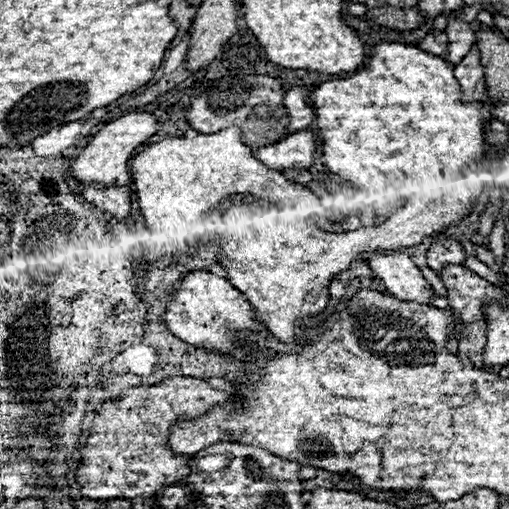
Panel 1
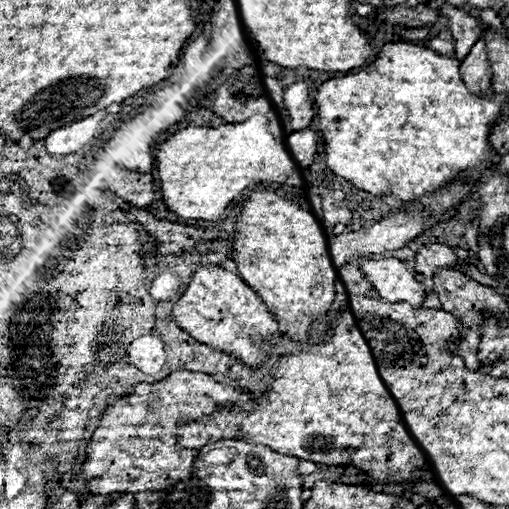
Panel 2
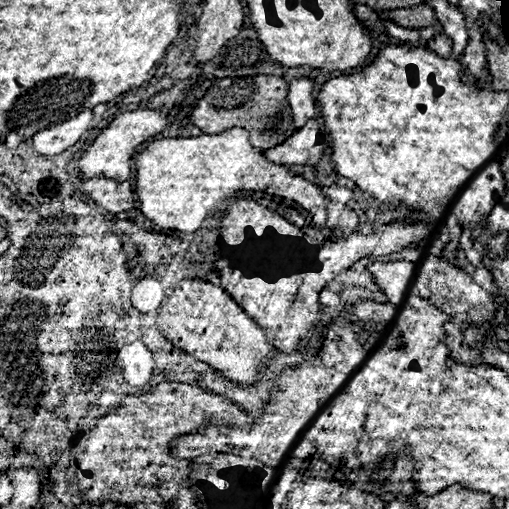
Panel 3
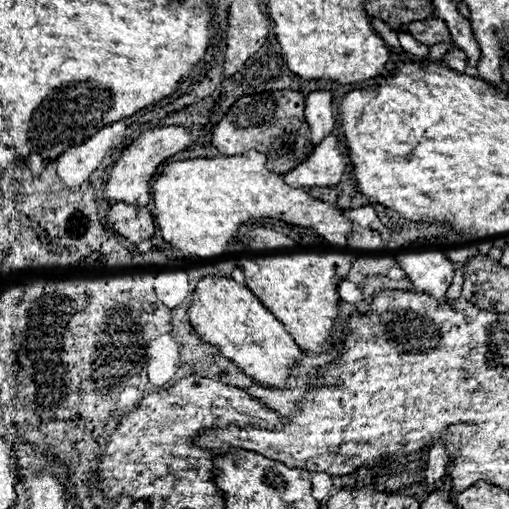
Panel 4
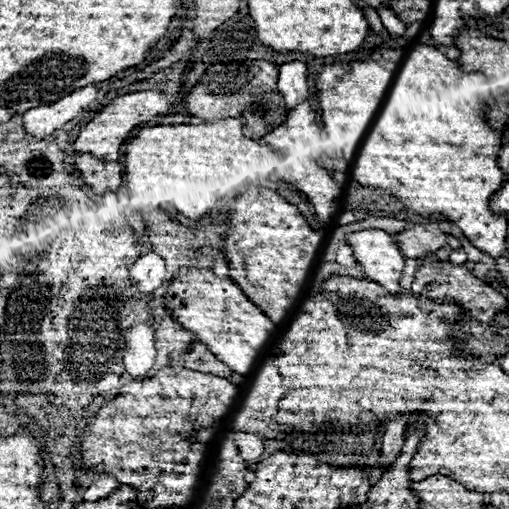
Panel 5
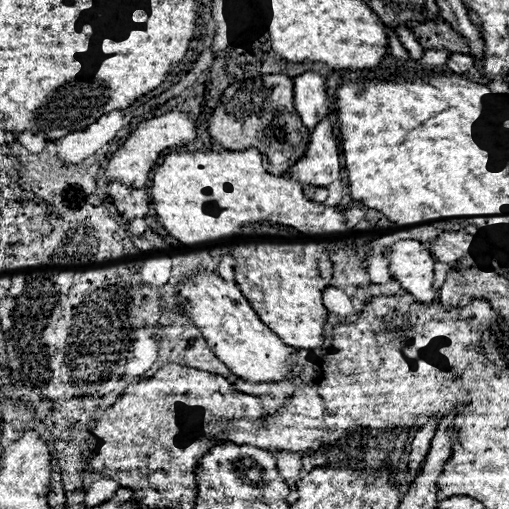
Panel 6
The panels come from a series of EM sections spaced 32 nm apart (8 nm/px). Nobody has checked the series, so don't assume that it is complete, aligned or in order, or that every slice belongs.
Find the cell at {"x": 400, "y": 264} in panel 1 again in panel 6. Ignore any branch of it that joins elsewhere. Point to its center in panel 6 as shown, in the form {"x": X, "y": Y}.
{"x": 410, "y": 262}

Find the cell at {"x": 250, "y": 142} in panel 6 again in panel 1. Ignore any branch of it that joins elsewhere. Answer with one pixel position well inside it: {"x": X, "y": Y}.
{"x": 256, "y": 105}

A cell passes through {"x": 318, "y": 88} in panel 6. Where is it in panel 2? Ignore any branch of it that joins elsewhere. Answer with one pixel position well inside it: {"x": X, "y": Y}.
{"x": 297, "y": 98}

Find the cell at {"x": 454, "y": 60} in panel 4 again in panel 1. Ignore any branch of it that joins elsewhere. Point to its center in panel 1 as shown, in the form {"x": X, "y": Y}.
{"x": 434, "y": 43}

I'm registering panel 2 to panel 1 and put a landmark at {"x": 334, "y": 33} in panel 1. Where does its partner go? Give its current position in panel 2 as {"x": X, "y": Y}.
{"x": 336, "y": 32}

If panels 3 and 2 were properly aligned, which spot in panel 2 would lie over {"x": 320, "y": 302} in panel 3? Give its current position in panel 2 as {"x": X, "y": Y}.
{"x": 336, "y": 292}

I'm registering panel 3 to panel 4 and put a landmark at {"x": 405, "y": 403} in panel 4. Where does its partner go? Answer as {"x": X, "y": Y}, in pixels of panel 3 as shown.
{"x": 367, "y": 397}

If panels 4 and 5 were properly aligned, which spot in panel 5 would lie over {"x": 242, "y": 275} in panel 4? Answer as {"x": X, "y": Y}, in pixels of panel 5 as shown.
{"x": 223, "y": 266}

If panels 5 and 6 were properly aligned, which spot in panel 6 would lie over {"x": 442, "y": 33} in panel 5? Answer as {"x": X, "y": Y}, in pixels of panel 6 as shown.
{"x": 492, "y": 72}

